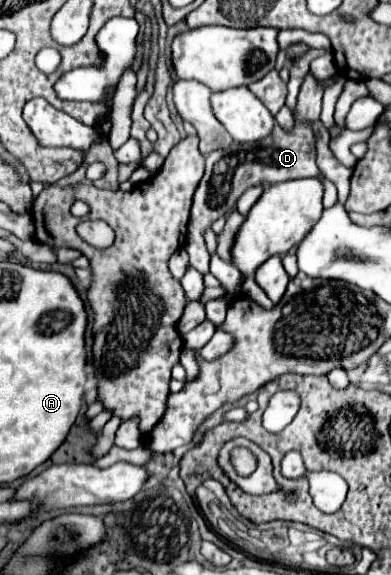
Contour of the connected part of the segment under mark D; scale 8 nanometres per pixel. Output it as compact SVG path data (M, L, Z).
M308 73L302 81L300 95L298 95L298 121L290 133L282 131L278 125L274 125L272 133L260 141L254 143L232 143L226 149L216 149L206 157L206 173L194 193L192 203L192 217L188 223L188 241L186 251L190 255L190 265L194 265L200 273L208 273L210 253L204 245L204 229L210 227L218 217L230 213L230 209L236 209L238 197L252 185L264 185L270 187L280 181L288 179L306 179L316 177L318 165L316 165L316 137L306 125L306 121L314 121L320 117L322 111L322 95L324 87L320 81Z

